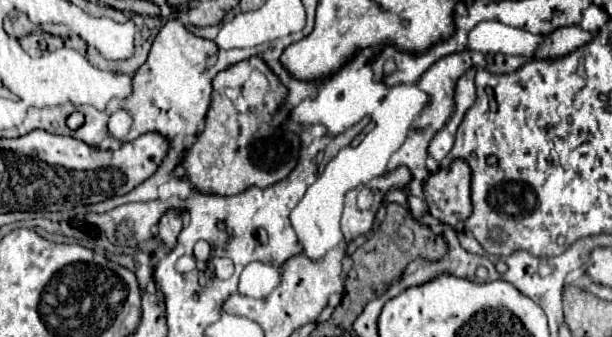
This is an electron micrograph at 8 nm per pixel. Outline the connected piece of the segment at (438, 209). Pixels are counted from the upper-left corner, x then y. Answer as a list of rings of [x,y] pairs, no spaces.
[[[452,160],[448,168],[430,174],[424,188],[428,210],[442,224],[456,226],[472,214],[470,168],[464,160]]]

